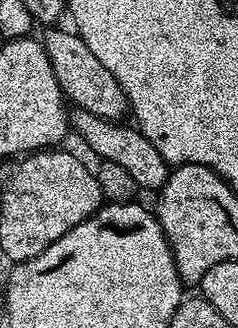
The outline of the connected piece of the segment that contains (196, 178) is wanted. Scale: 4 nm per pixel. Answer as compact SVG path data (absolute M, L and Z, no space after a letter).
M176 165L167 174L167 182L158 190L159 209L157 216L165 239L171 248L179 278L184 286L198 286L200 279L215 265L215 181L220 181L221 175L204 165Z

